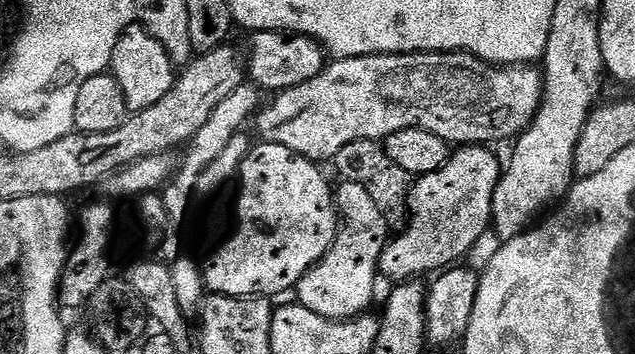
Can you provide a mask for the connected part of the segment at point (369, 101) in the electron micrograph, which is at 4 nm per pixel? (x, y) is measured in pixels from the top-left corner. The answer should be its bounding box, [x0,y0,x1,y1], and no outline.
[255,51,543,161]

